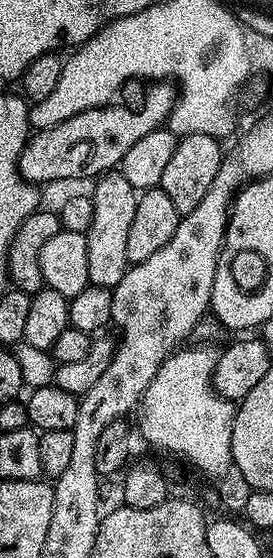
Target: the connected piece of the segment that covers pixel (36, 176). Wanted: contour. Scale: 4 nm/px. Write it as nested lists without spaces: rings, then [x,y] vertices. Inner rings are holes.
[[[157,82],[138,108],[92,108],[67,118],[54,128],[42,128],[26,144],[19,158],[21,177],[34,186],[57,184],[60,180],[89,180],[112,173],[121,159],[141,138],[147,138],[168,121],[179,104],[179,92],[172,83]]]

